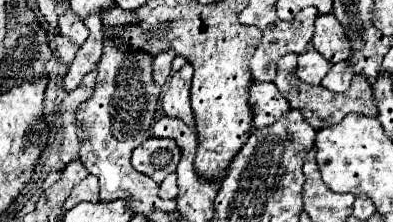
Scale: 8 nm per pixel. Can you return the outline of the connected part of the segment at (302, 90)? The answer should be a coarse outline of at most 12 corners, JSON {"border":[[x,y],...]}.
{"border":[[297,55],[279,61],[275,85],[311,127],[347,113],[377,115],[363,75],[343,93],[299,81]]}

